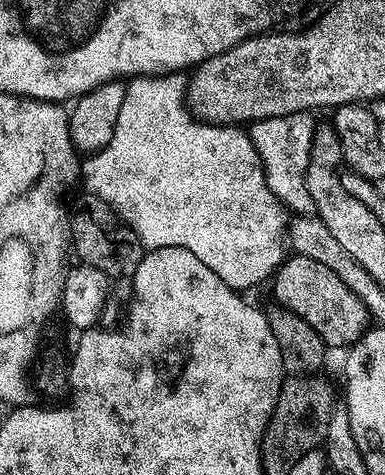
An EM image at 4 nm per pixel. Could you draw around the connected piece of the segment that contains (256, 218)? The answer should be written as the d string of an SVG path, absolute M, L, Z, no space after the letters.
M176 73L174 75L141 75L132 78L125 89L125 101L121 104L121 113L117 113L117 121L113 129L113 137L109 145L103 150L96 151L90 156L87 163L87 188L90 194L95 195L105 205L115 210L116 215L126 223L133 233L143 242L144 248L156 251L162 247L176 247L177 249L189 249L197 261L209 265L221 281L225 281L227 287L244 289L243 287L255 287L272 278L285 258L285 223L283 227L283 215L285 208L273 195L269 185L266 184L265 169L262 167L261 157L254 148L246 130L235 125L216 125L197 121L187 101L187 85L189 79L186 74Z

